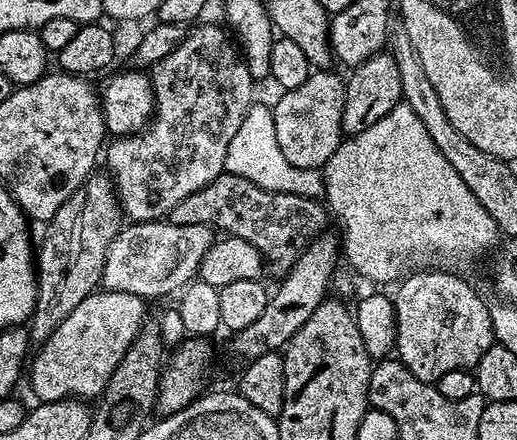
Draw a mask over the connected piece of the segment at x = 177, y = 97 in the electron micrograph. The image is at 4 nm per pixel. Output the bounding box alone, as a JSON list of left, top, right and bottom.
[105,25,253,222]

